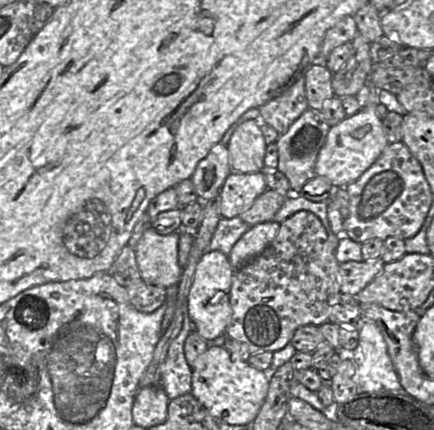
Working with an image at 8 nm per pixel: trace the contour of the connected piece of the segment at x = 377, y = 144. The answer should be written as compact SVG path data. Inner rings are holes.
M370 84L370 106L353 116L346 116L340 123L331 126L318 154L315 173L317 176L326 178L335 188L346 187L356 181L389 144L382 121L376 114L376 107L380 104L378 90L383 89L377 89Z

